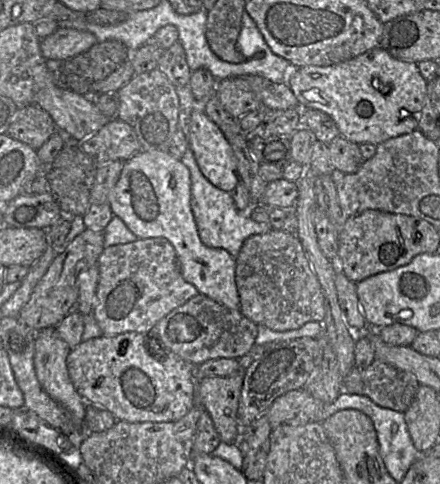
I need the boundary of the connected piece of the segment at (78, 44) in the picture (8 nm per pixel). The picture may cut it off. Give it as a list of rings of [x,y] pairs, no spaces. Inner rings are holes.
[[[58,27],[51,35],[41,39],[40,48],[45,59],[66,60],[87,51],[97,42],[90,32]]]

